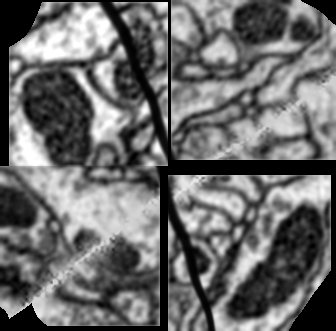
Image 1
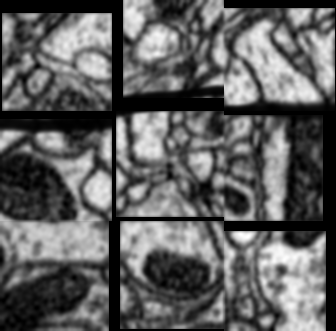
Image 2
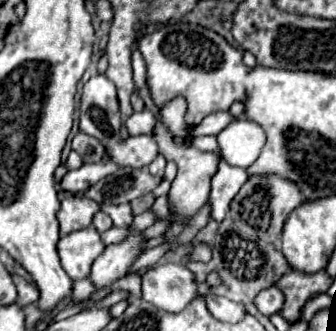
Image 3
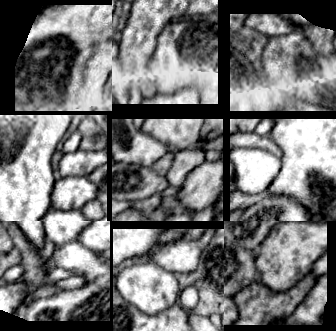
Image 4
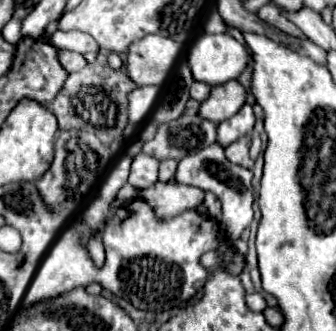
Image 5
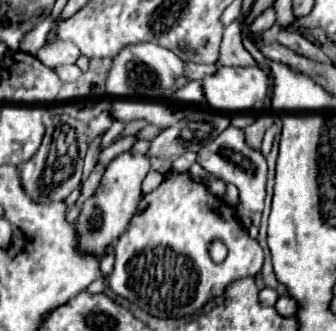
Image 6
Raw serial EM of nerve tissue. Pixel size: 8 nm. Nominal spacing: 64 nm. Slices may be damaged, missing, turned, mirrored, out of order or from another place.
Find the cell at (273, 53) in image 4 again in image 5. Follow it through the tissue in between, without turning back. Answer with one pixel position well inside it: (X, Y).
(80, 321)

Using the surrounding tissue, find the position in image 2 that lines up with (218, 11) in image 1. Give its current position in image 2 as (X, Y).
(137, 7)

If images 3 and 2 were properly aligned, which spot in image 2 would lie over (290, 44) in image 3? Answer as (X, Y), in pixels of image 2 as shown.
(67, 298)

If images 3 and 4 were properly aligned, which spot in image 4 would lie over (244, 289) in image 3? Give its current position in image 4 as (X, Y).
(219, 310)

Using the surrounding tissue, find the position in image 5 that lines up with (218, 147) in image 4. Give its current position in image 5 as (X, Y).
(119, 201)

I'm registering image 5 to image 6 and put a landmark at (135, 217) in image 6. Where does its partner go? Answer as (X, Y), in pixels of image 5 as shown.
(119, 224)

